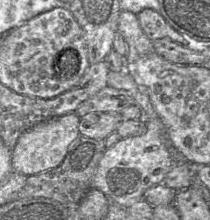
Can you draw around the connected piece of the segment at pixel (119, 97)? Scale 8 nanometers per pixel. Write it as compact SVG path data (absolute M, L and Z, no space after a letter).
M106 86L98 93L82 102L74 111L80 118L96 112L121 113L129 106L137 105L127 91Z

